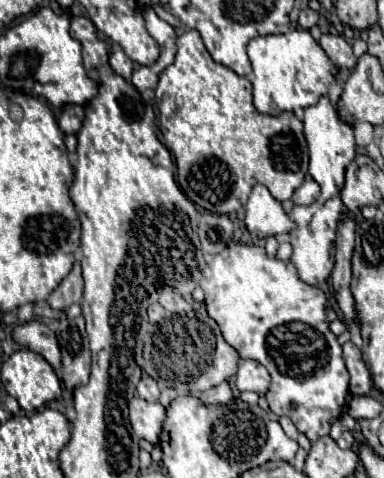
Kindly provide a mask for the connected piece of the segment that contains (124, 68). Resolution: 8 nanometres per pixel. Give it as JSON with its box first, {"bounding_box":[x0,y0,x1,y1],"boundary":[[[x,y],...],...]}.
{"bounding_box":[98,31,134,77],"boundary":[[[98,31],[98,37],[102,37],[108,45],[110,45],[110,51],[112,51],[112,57],[110,57],[110,65],[112,65],[112,69],[116,71],[116,73],[120,73],[122,77],[132,77],[132,71],[134,71],[134,63],[132,63],[132,59],[130,57],[126,57],[124,55],[124,51],[120,49],[120,45],[116,45],[114,41],[110,41],[104,33],[100,33]]]}

